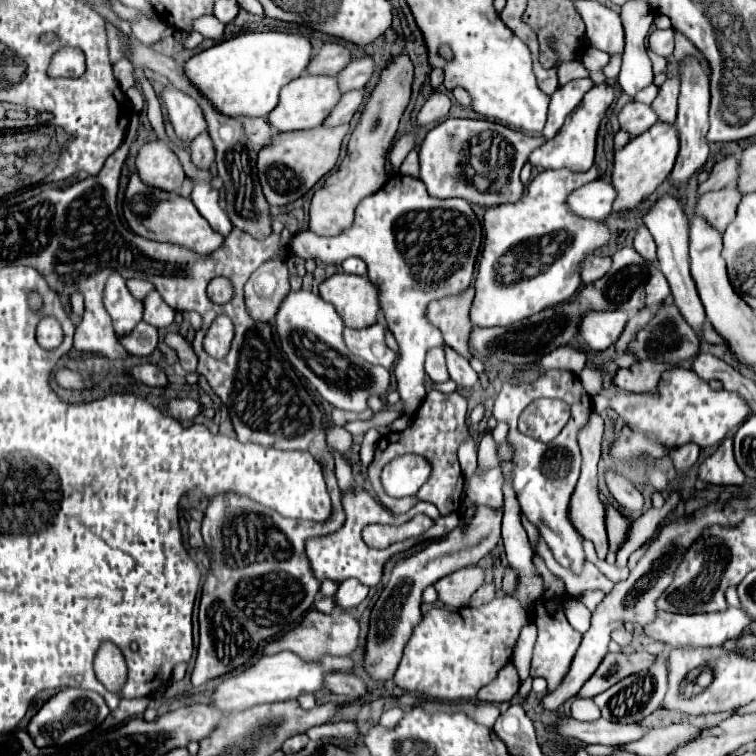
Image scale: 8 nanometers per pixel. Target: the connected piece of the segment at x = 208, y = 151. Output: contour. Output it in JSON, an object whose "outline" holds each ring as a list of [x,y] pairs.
{"outline":[[[203,132],[199,138],[195,138],[195,142],[191,142],[189,150],[191,150],[191,162],[199,170],[209,170],[211,168],[211,164],[215,160],[215,148],[213,148],[213,142],[211,142],[207,132]]]}

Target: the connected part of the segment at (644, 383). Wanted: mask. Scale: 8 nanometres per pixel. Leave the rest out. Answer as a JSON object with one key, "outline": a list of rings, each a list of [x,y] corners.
{"outline":[[[651,360],[638,361],[631,368],[618,369],[613,382],[627,392],[651,392],[658,384],[661,372],[671,370],[675,366],[675,364],[657,364]]]}

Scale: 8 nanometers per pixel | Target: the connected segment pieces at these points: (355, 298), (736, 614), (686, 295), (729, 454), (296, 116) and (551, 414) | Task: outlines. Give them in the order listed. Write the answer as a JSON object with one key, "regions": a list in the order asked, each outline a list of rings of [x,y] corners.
{"regions":[[[[333,274],[319,286],[319,296],[333,304],[347,328],[367,328],[377,322],[377,290],[367,276]]],[[[729,608],[719,614],[695,614],[695,616],[657,610],[655,620],[645,626],[645,636],[663,642],[671,648],[685,648],[687,644],[695,648],[713,648],[713,646],[721,646],[727,640],[739,638],[739,634],[745,630],[745,626],[749,626],[749,622],[751,618],[747,618],[747,614],[743,614],[741,608]]],[[[663,196],[655,202],[655,206],[645,214],[645,226],[649,228],[651,236],[657,242],[657,256],[659,256],[659,268],[665,274],[669,286],[671,286],[671,296],[683,318],[689,322],[689,326],[699,334],[705,322],[705,308],[701,304],[701,298],[697,296],[695,282],[689,274],[689,226],[687,218],[679,206],[679,202],[671,196]]],[[[733,436],[723,438],[719,448],[703,460],[699,466],[699,480],[706,484],[720,486],[738,486],[745,484],[745,474],[739,470],[733,458]]],[[[303,74],[295,80],[291,80],[287,86],[283,86],[279,94],[279,104],[271,114],[267,114],[267,122],[275,132],[289,132],[289,130],[305,130],[305,128],[315,128],[321,126],[325,114],[329,114],[331,106],[339,102],[341,94],[339,88],[335,86],[335,78],[331,76],[309,76]]],[[[539,398],[533,400],[519,416],[519,430],[525,436],[531,436],[541,442],[551,442],[559,428],[567,424],[569,418],[569,404],[563,400],[549,400]]]]}

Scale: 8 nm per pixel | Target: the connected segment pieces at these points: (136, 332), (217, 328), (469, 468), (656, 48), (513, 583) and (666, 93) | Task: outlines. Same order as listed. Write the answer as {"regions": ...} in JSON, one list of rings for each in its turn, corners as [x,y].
{"regions":[[[[139,322],[131,330],[131,334],[117,336],[117,340],[123,344],[123,348],[129,354],[133,354],[133,356],[149,356],[157,348],[157,328],[147,324],[147,322]]],[[[219,316],[211,324],[211,328],[207,330],[205,336],[205,350],[213,356],[213,358],[223,358],[223,354],[227,354],[229,346],[231,346],[231,338],[233,338],[233,326],[229,318]]],[[[467,438],[461,448],[459,448],[459,462],[463,468],[465,476],[471,476],[477,468],[477,446],[475,446],[475,438]]],[[[653,30],[649,36],[649,50],[669,58],[673,54],[673,30]]],[[[507,566],[507,570],[505,570],[501,590],[503,590],[507,596],[515,596],[515,592],[517,592],[517,578],[515,578],[515,570],[513,570],[511,566]]],[[[667,78],[659,90],[659,96],[653,100],[651,108],[655,110],[659,122],[673,124],[677,116],[677,98],[679,98],[679,78]]]]}

